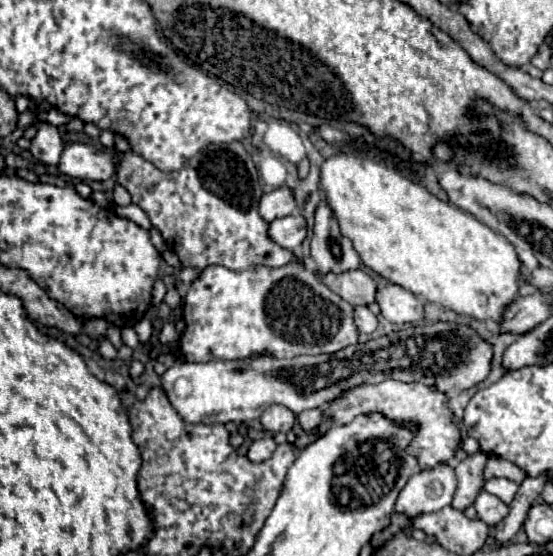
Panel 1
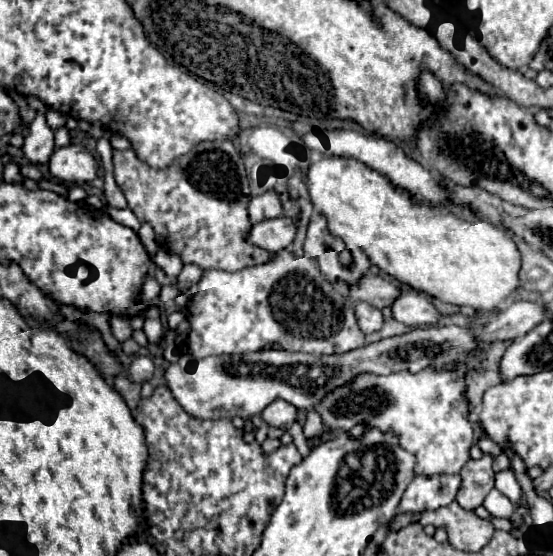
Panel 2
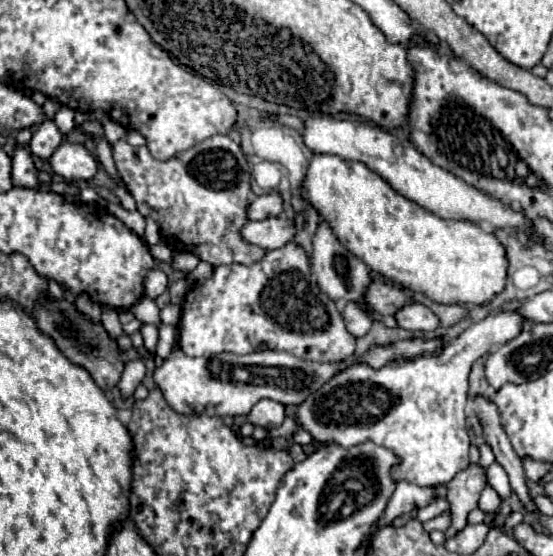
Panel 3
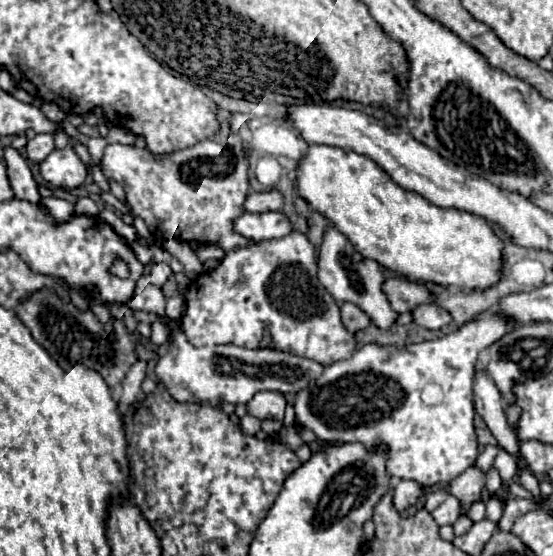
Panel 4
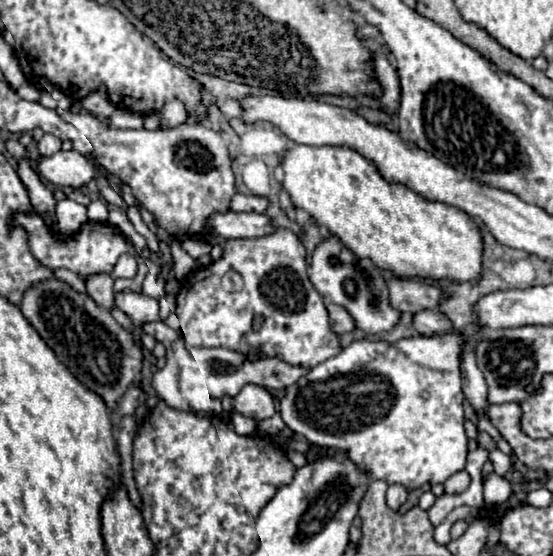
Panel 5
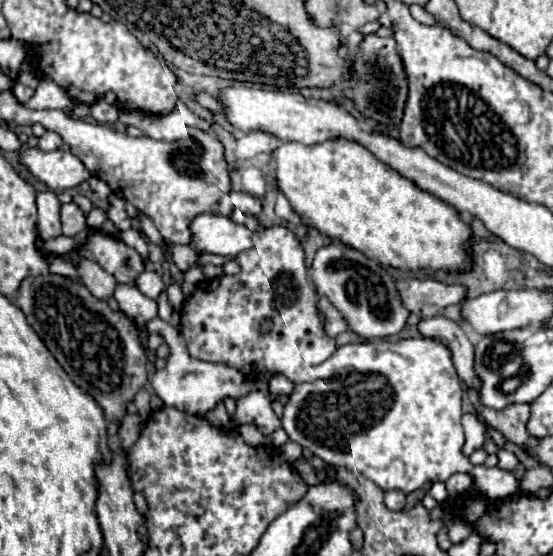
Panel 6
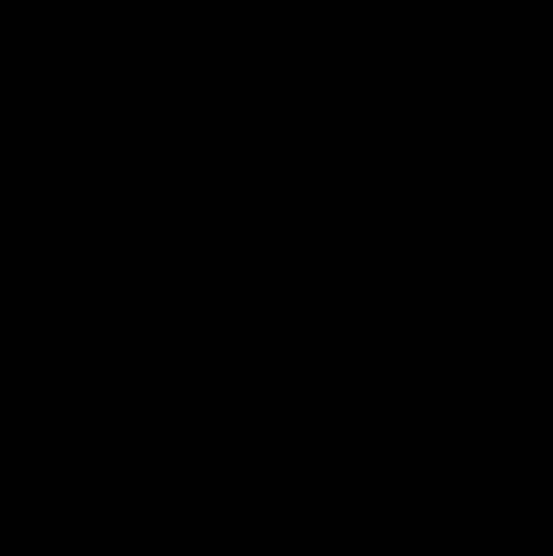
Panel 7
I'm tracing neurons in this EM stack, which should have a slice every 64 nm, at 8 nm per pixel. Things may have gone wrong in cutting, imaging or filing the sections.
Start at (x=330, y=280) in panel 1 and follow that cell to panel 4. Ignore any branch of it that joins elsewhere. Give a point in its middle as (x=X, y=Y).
(x=406, y=295)

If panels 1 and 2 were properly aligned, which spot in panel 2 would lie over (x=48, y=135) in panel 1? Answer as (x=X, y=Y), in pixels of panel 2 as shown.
(x=41, y=137)

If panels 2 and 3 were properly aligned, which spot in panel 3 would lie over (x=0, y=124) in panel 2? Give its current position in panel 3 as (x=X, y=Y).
(x=7, y=122)

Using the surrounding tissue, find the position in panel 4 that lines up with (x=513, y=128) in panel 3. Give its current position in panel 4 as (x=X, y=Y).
(x=518, y=121)

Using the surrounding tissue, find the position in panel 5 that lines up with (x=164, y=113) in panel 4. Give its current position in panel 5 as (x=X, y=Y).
(x=166, y=100)

